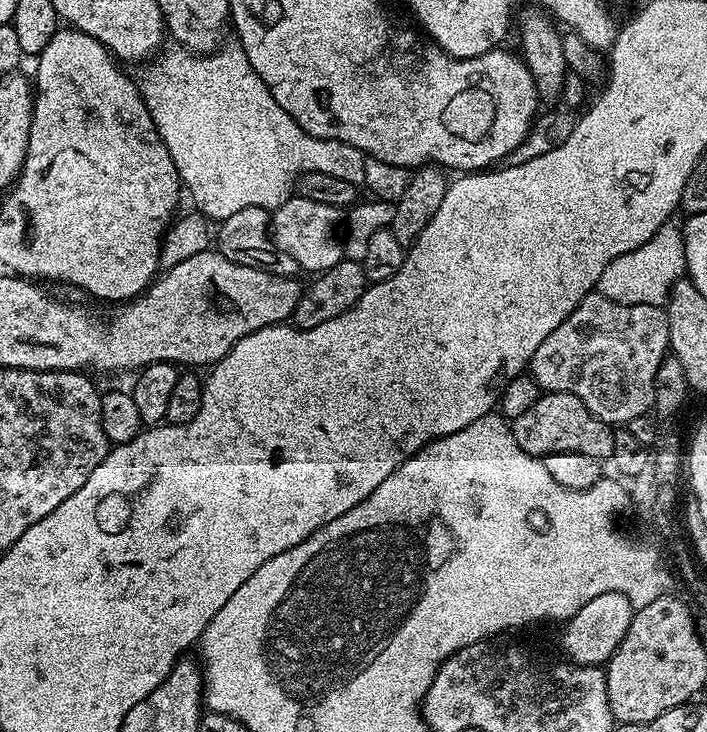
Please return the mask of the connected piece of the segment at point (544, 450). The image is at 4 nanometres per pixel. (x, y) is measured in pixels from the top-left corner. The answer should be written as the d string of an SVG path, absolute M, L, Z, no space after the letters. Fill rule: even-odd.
M544 392L518 419L511 421L510 431L522 450L531 456L545 457L559 452L581 452L597 458L611 457L614 432L608 423L599 420L574 394Z

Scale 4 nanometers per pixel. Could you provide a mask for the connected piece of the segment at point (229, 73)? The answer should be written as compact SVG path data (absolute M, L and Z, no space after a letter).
M221 43L216 51L207 54L197 54L189 52L187 48L172 46L169 52L164 50L159 53L158 59L155 61L157 64L145 74L144 81L140 80L138 84L140 94L144 98L144 105L152 113L152 121L162 138L162 142L166 146L166 150L170 150L170 158L178 170L187 195L189 192L200 203L201 209L199 208L199 211L204 214L216 212L215 219L221 221L230 218L230 214L238 214L238 210L242 210L246 206L258 206L259 208L274 210L278 206L282 206L282 202L286 202L294 195L297 191L300 177L311 172L330 174L334 178L346 178L346 182L351 184L363 185L366 165L364 152L354 146L350 146L346 142L323 140L322 138L314 138L310 134L306 134L306 130L302 130L302 126L298 126L298 122L294 122L294 118L290 118L290 114L286 114L286 110L282 110L282 106L278 106L278 102L274 102L274 94L270 94L266 82L262 82L262 78L258 78L254 66L250 66L250 62L246 58L240 43L231 43Z

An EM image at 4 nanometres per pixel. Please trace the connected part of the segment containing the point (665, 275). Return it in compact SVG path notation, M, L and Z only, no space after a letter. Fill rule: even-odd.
M669 222L638 250L630 250L610 262L604 271L604 279L598 285L599 295L619 304L645 304L655 308L667 305L668 295L686 272L686 246L684 234L675 223Z

